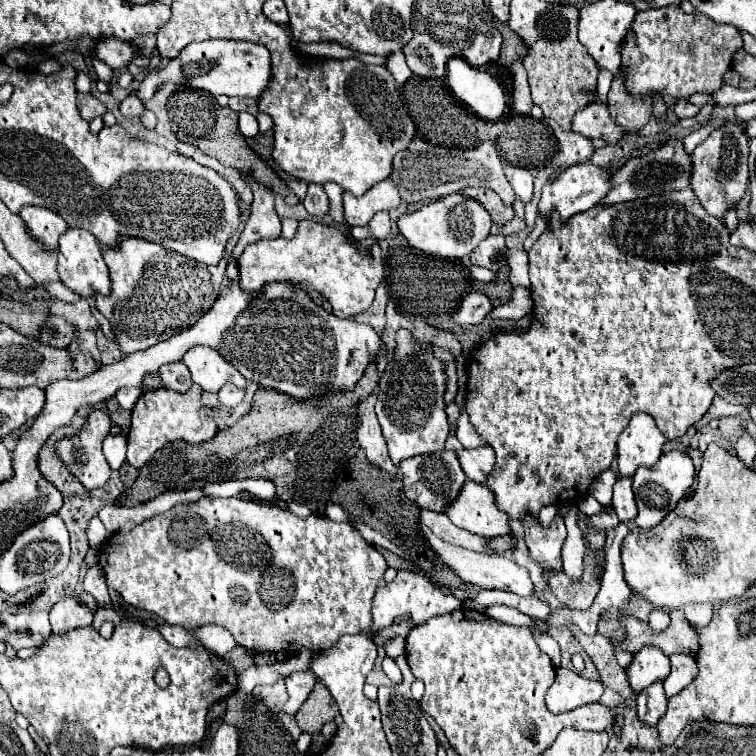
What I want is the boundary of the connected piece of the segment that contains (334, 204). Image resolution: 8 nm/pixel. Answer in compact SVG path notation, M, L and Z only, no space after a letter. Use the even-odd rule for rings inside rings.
M328 181L322 185L328 199L330 199L330 217L340 223L342 221L342 187L334 181Z

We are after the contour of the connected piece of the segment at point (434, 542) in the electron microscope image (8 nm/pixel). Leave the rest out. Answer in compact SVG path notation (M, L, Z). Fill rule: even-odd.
M418 523L418 529L422 533L422 539L426 541L426 545L430 547L430 551L444 563L448 565L460 579L464 581L472 581L472 583L478 583L482 587L488 587L488 589L502 589L502 591L512 591L516 595L522 595L522 597L530 597L534 587L530 583L530 577L528 573L514 565L508 557L504 555L486 555L486 553L476 553L476 551L470 551L470 549L464 549L464 547L456 547L456 545L450 545L442 539L438 539L424 523Z

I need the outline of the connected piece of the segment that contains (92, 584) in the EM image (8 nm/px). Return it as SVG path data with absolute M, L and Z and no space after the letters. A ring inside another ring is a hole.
M90 567L88 569L86 579L84 579L84 591L90 593L96 599L100 609L112 609L114 607L114 601L108 593L106 579L104 579L104 573L102 573L100 567Z

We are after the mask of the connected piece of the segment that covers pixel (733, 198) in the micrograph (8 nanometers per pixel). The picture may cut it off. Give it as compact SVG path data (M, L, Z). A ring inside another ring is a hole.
M728 123L726 129L716 129L704 143L700 143L692 153L694 171L690 177L690 187L694 189L696 197L702 201L704 209L714 215L716 219L724 219L728 209L736 209L748 189L750 175L748 175L748 137L744 135L738 123Z

